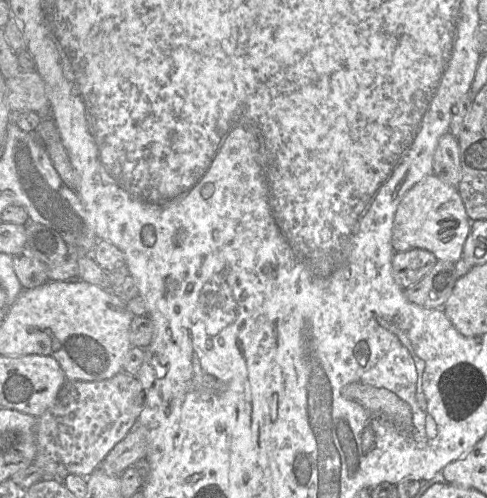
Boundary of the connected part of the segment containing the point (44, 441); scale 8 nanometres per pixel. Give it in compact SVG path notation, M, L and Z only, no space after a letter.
M123 371L105 380L67 380L54 403L36 418L37 452L32 464L45 472L45 478L62 482L69 474L88 477L138 422L144 402L141 382Z

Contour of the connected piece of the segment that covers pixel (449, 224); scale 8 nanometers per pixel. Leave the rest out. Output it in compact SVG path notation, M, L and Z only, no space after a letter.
M434 173L416 183L398 205L392 228L392 246L396 252L420 248L432 252L438 260L457 262L462 258L463 246L470 232L471 220L467 215L457 187L447 184Z

